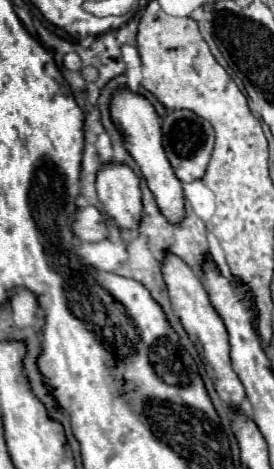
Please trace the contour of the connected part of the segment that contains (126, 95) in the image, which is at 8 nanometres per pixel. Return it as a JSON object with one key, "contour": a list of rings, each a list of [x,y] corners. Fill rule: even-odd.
{"contour":[[[118,89],[112,99],[110,99],[110,117],[116,125],[116,129],[124,137],[124,147],[140,167],[150,191],[156,197],[156,203],[160,211],[172,221],[178,223],[184,217],[184,193],[182,193],[182,183],[176,179],[172,165],[168,163],[162,147],[162,131],[160,131],[160,119],[152,107],[152,103],[130,89]]]}

